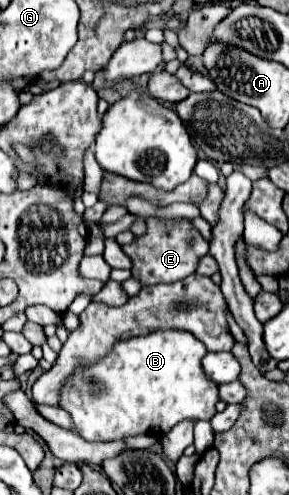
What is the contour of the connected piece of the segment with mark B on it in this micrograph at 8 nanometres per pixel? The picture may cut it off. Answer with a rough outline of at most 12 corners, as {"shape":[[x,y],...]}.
{"shape":[[191,332],[117,342],[61,394],[85,440],[211,420]]}

